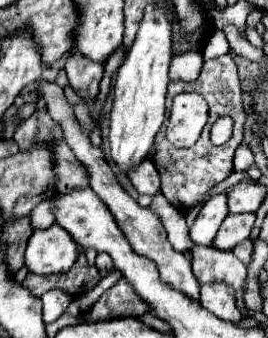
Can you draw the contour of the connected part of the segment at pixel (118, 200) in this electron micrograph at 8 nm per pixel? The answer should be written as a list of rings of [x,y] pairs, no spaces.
[[[39,82],[37,94],[39,94],[39,98],[43,98],[43,100],[47,102],[49,110],[51,110],[49,114],[51,114],[51,118],[61,126],[65,142],[67,142],[67,144],[71,146],[71,150],[75,152],[77,160],[87,168],[87,174],[89,174],[89,178],[91,178],[91,188],[93,188],[93,192],[107,204],[107,208],[109,208],[111,214],[115,216],[119,228],[121,228],[123,234],[127,236],[131,248],[133,248],[135,252],[139,252],[141,256],[147,256],[147,258],[155,260],[163,282],[167,282],[167,284],[171,284],[173,288],[185,292],[189,298],[199,300],[199,282],[195,280],[195,276],[193,276],[193,272],[191,272],[191,264],[187,262],[187,258],[185,258],[183,254],[179,254],[179,252],[175,252],[175,250],[171,248],[171,244],[169,244],[169,240],[167,240],[167,232],[163,230],[161,220],[159,220],[149,208],[141,208],[141,206],[137,204],[137,200],[133,200],[131,194],[119,184],[119,180],[117,180],[117,176],[113,174],[111,166],[105,162],[103,152],[101,152],[99,148],[95,148],[95,146],[89,142],[87,132],[83,132],[81,126],[79,126],[79,122],[75,120],[73,110],[71,110],[71,106],[67,104],[67,100],[65,100],[65,96],[63,96],[63,90],[59,92],[59,86],[57,86],[55,82]]]

